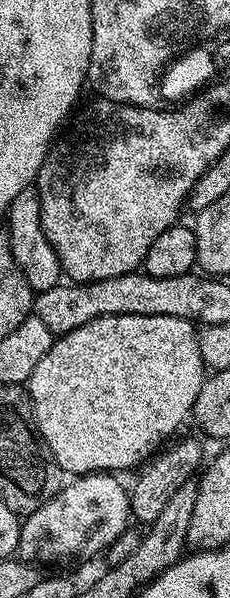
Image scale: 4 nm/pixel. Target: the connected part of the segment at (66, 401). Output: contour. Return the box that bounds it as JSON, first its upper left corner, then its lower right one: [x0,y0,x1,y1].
[28,315,202,475]

